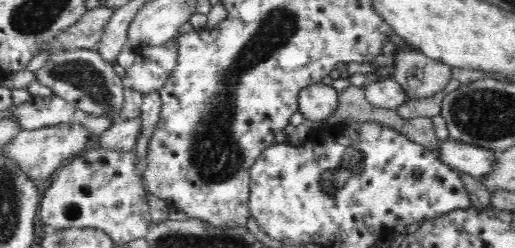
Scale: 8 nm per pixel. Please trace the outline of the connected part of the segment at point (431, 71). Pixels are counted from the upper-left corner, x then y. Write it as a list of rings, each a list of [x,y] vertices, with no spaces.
[[[397,48],[396,53],[391,74],[409,99],[431,98],[443,91],[452,79],[453,67],[425,56],[417,48]]]

